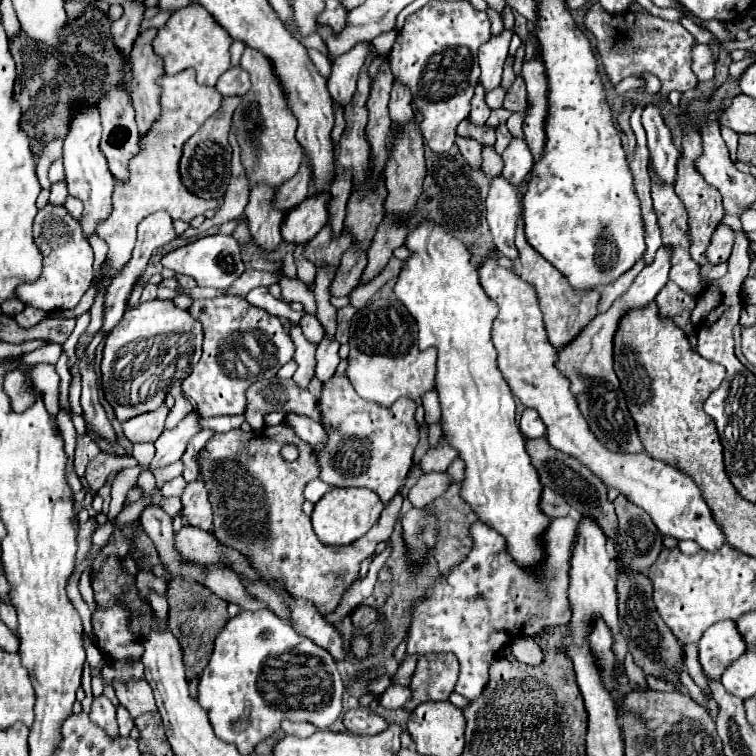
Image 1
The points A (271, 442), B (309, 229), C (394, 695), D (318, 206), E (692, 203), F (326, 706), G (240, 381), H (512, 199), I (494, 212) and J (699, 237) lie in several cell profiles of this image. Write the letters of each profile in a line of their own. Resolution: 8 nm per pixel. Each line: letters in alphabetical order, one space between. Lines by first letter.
A
B D
C
E J
F
G
H I

